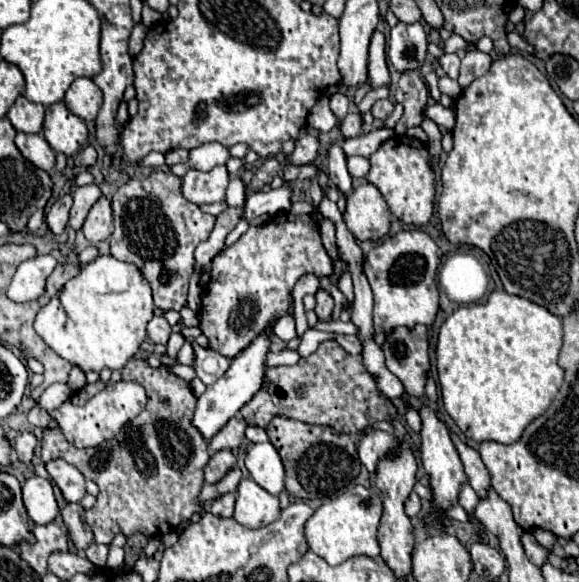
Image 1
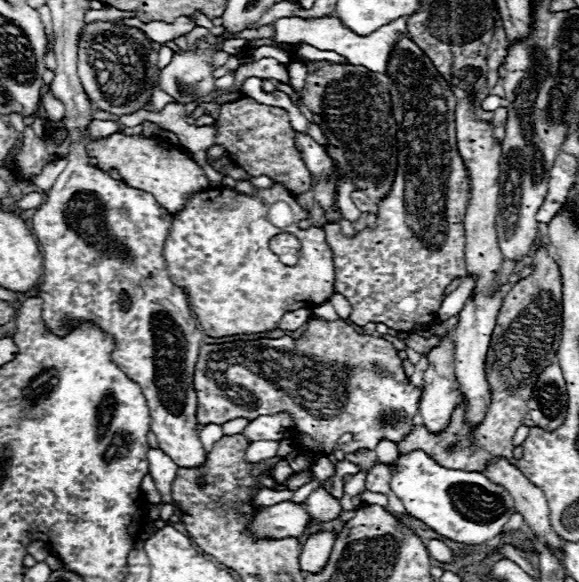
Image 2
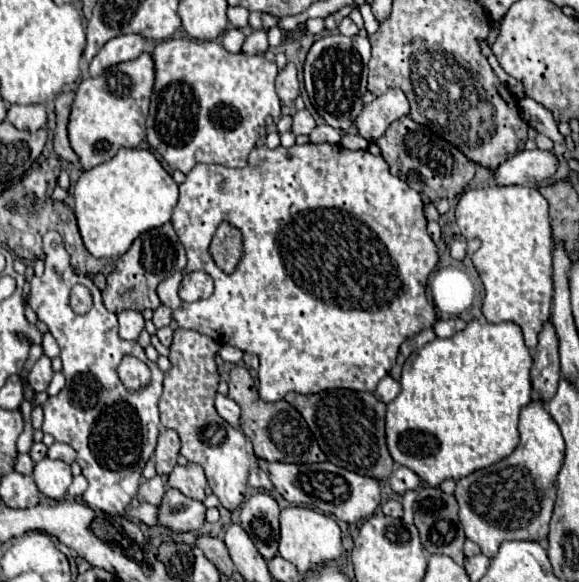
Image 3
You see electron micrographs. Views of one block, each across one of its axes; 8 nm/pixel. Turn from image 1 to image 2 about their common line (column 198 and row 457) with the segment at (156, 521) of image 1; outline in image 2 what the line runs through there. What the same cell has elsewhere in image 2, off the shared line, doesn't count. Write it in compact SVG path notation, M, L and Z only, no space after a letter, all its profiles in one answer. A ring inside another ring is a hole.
M538 248L532 254L534 272L512 286L506 294L502 308L498 312L496 328L492 332L490 350L486 356L486 376L492 388L492 404L486 412L484 422L474 432L474 442L468 442L468 426L462 420L464 406L458 406L452 414L450 426L442 434L430 434L422 424L412 428L412 434L398 442L400 454L412 452L416 448L424 448L438 464L444 468L464 468L468 472L480 472L492 456L512 458L512 438L520 428L520 422L526 418L528 396L532 394L534 382L540 372L556 362L556 352L560 346L560 330L562 330L562 274L554 258L548 256L546 248Z

